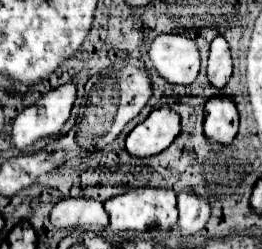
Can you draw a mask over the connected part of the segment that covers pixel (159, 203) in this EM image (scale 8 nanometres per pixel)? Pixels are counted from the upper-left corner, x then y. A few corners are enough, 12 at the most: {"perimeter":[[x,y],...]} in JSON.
{"perimeter":[[138,188],[104,202],[120,230],[170,228],[176,192]]}

